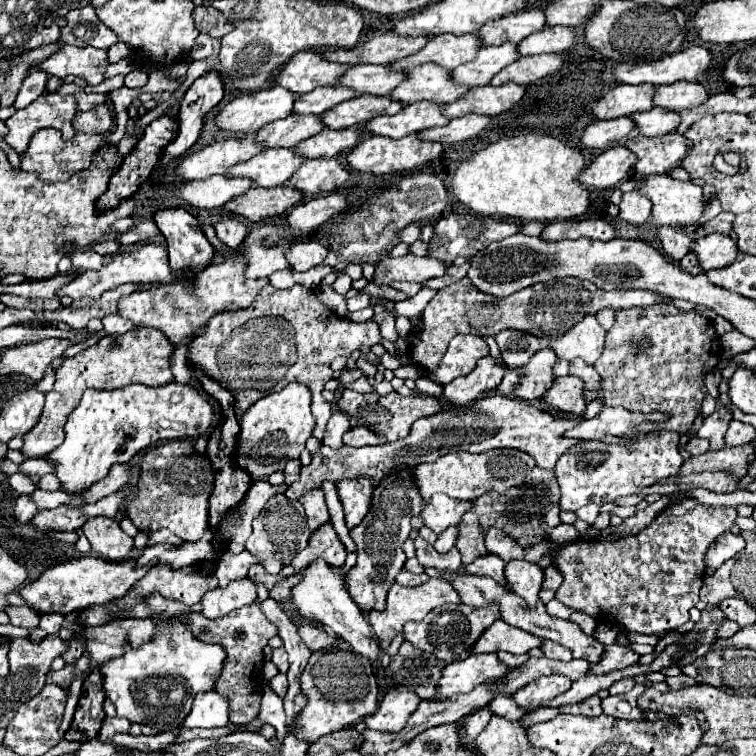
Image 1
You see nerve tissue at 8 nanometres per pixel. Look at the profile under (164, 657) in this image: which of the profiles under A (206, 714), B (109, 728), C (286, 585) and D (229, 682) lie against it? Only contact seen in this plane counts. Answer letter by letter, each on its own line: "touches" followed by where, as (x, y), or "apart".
A: touches (192, 704)
B: touches (124, 717)
C: apart
D: touches (205, 642)

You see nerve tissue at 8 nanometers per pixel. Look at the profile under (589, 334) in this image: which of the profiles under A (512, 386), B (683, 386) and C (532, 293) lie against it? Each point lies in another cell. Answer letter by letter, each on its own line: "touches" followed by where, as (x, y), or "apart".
A: touches (552, 351)
B: touches (602, 349)
C: touches (570, 328)

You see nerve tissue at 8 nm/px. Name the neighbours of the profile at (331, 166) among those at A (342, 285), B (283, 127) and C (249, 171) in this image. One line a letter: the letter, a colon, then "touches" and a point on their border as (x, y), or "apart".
A: apart
B: apart
C: touches (294, 171)

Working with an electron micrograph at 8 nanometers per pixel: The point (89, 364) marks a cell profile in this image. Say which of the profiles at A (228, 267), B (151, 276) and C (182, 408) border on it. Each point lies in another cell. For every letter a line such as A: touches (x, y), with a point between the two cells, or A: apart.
A: touches (159, 330)
B: apart
C: touches (102, 389)

